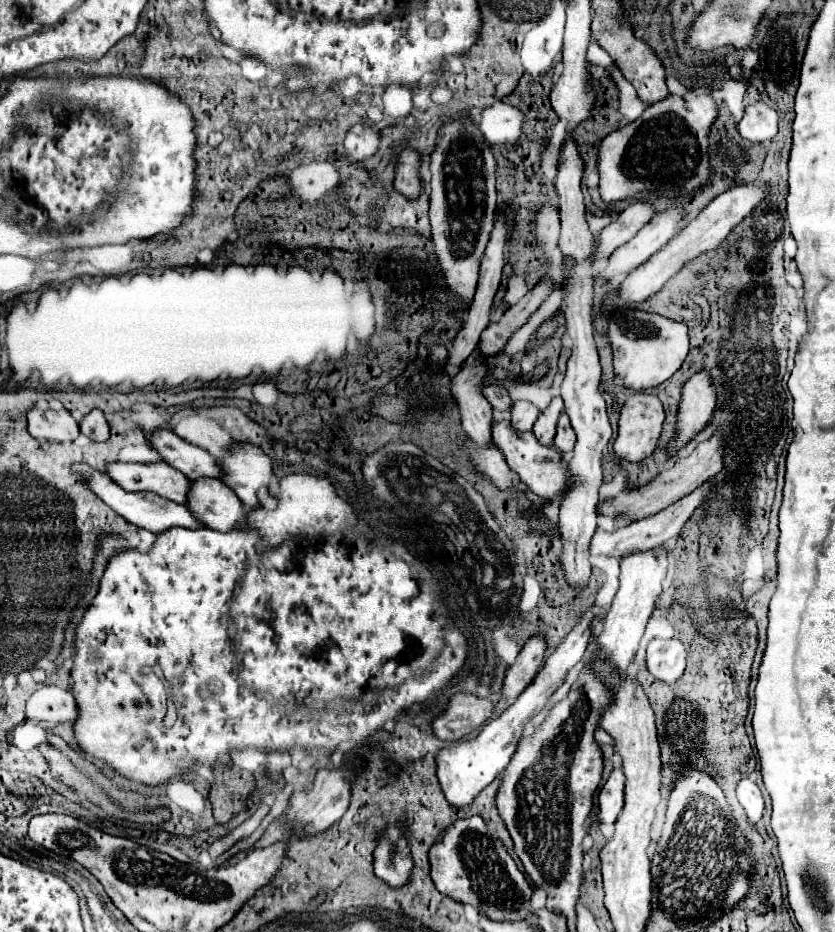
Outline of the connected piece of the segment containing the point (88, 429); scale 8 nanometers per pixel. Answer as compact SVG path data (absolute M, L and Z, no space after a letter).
M96 408L90 414L86 414L80 422L80 432L92 438L94 442L106 442L110 438L110 426L104 418L104 412Z

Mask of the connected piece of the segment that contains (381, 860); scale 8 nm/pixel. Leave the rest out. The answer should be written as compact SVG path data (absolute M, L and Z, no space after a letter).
M394 824L388 832L380 838L376 852L374 852L374 872L392 888L400 888L408 882L408 874L412 870L412 858L408 840L404 838L402 824Z

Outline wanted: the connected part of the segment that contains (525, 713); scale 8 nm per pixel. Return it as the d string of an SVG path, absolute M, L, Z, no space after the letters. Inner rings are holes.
M596 604L582 614L580 622L572 628L572 632L568 636L564 636L562 642L556 646L556 650L548 656L548 660L540 668L538 676L534 678L534 682L520 694L520 698L504 714L500 714L492 722L488 722L482 728L482 732L478 734L478 738L468 740L468 742L460 742L460 744L454 744L450 748L440 750L440 754L436 758L436 762L438 762L438 780L440 780L444 796L448 798L450 804L454 804L458 808L472 804L472 800L480 794L480 790L486 788L496 778L496 774L500 774L508 766L508 762L510 762L510 758L512 758L512 754L514 754L514 750L518 746L518 740L520 740L520 736L524 732L524 726L536 714L542 712L546 702L566 682L568 672L576 664L582 662L584 652L586 652L586 648L588 648L588 644L592 640L590 624L598 616L600 616L600 608Z

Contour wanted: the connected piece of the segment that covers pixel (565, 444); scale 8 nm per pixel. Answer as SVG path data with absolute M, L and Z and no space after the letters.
M562 414L560 422L558 422L558 432L554 436L554 446L562 452L570 452L574 448L574 444L576 444L576 434L572 432L568 414Z

